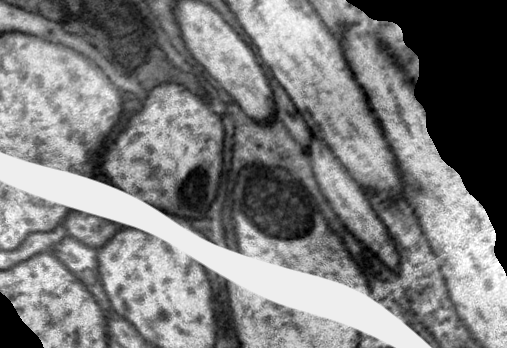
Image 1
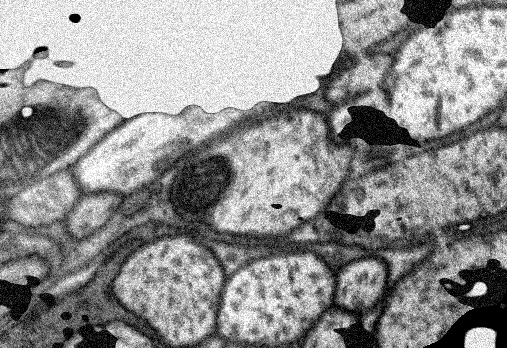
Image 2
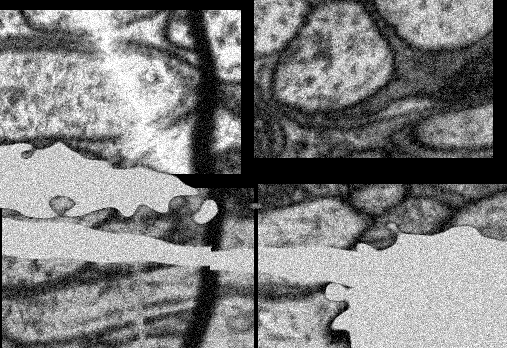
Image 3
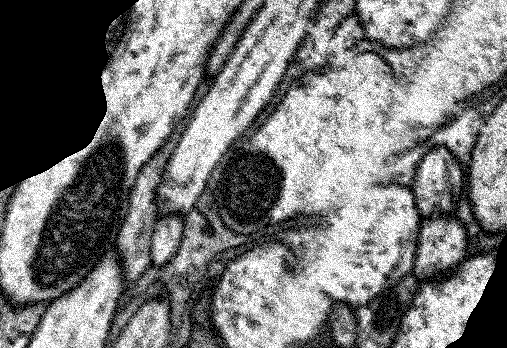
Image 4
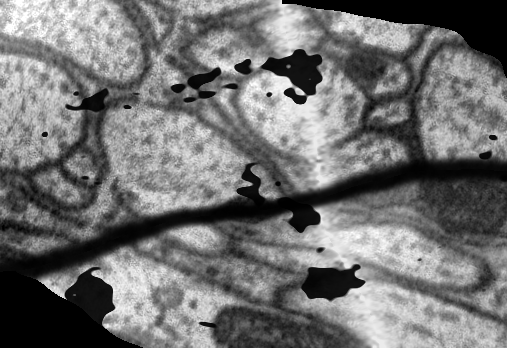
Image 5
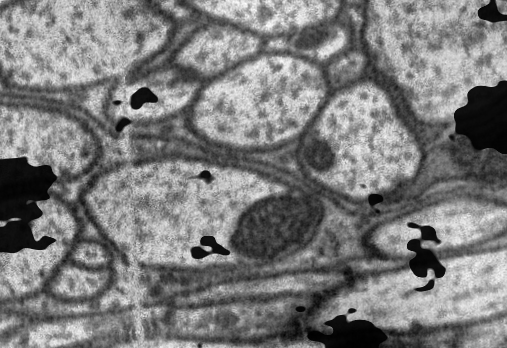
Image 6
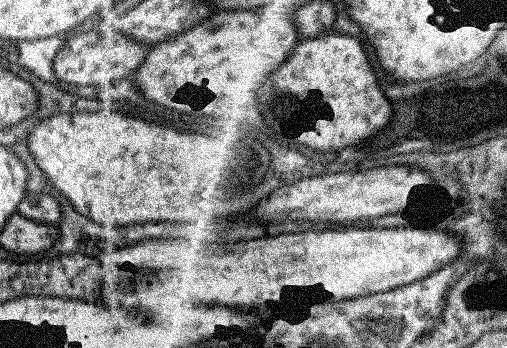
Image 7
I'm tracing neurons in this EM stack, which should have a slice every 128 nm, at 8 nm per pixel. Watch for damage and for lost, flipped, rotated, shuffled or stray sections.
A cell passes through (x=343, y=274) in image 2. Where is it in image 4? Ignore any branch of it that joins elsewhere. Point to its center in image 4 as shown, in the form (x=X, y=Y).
(x=437, y=184)

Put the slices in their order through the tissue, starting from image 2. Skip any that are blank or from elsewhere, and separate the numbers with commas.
2, 3, 4, 5, 6, 1, 7

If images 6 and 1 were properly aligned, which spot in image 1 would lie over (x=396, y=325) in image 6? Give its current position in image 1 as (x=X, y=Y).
(x=308, y=37)

